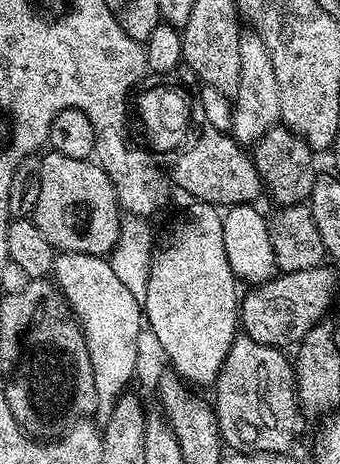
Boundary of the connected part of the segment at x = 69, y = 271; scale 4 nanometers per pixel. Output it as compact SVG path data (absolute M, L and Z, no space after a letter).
M59 253L54 259L53 281L62 291L73 310L82 335L88 344L88 356L92 360L92 377L96 380L99 419L109 418L120 395L134 378L138 366L138 341L144 334L144 306L112 272L109 261L96 254Z

